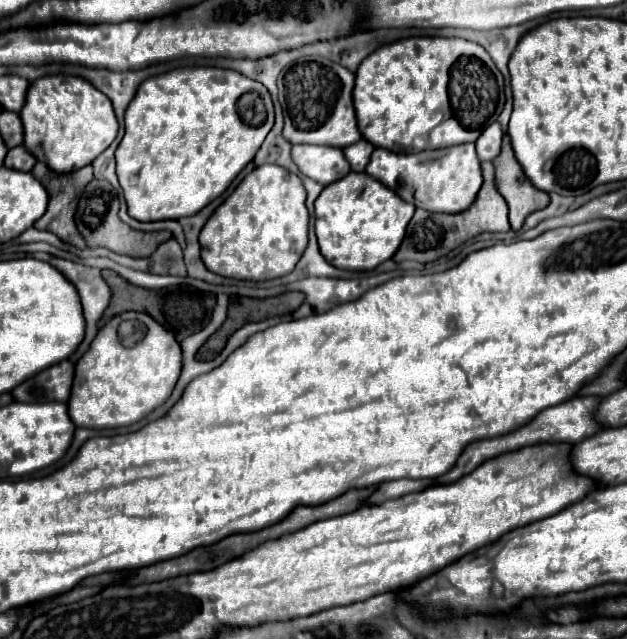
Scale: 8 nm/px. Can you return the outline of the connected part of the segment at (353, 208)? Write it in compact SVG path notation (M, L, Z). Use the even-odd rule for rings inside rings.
M350 172L342 180L332 182L322 190L322 194L316 200L316 236L322 256L336 268L348 268L348 270L372 270L384 260L392 258L398 250L406 226L414 214L414 206L406 204L400 196L394 196L390 188L380 184L378 180L370 178L368 174Z

